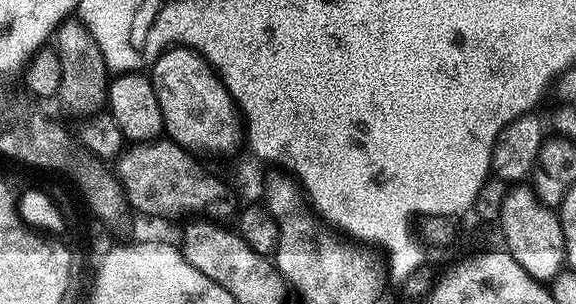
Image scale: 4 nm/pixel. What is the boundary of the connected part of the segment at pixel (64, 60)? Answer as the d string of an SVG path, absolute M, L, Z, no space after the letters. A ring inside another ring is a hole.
M67 19L58 26L52 41L60 59L60 91L57 100L62 101L68 112L78 117L90 119L101 114L108 101L108 70L104 55L100 55L100 47L96 47L96 39L92 39L81 20Z

